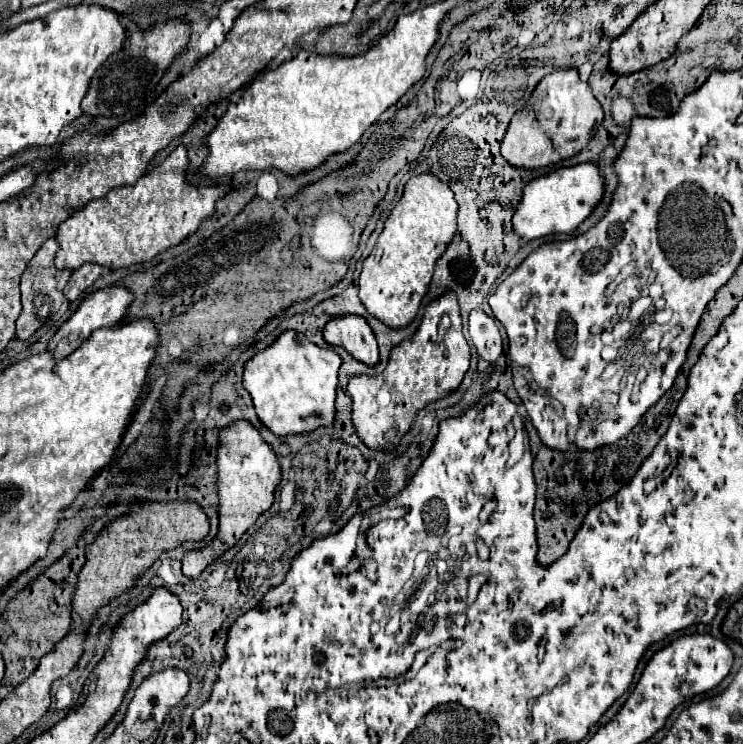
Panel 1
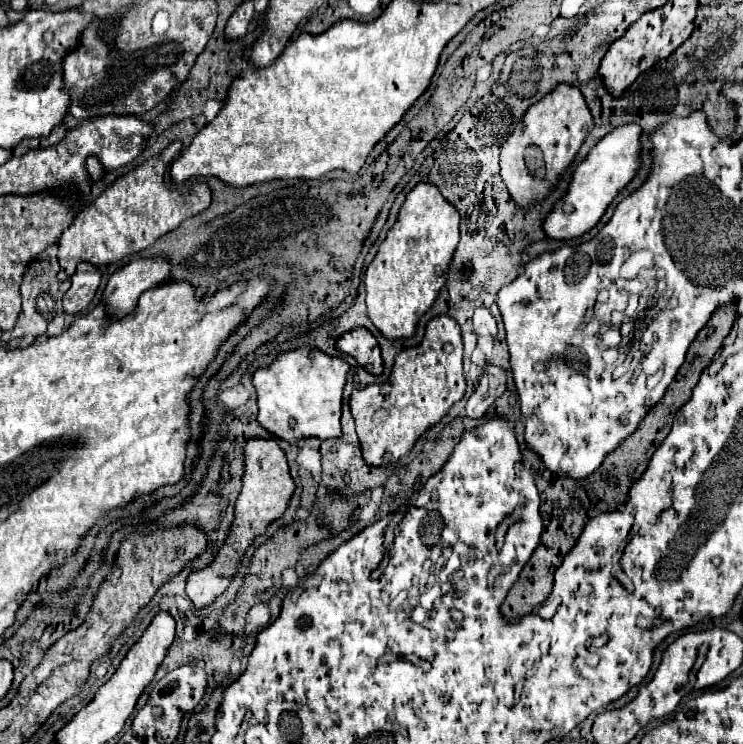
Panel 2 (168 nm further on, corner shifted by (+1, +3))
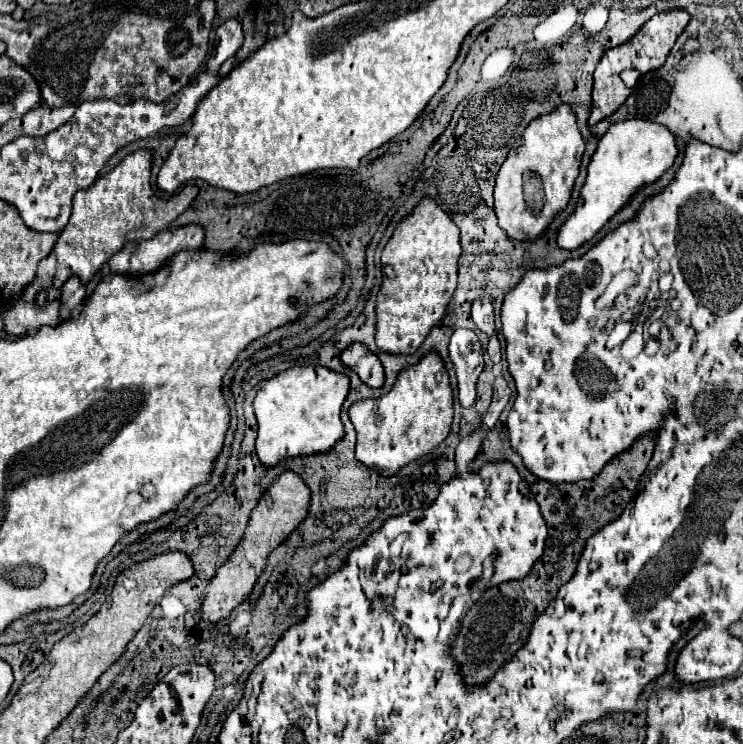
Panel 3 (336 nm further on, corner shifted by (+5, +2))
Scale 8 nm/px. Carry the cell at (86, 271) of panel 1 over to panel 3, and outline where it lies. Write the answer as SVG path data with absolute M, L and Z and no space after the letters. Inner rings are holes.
M70 277L64 287L62 287L62 297L60 297L60 317L68 319L72 317L84 303L86 299L86 287L80 283L78 277Z

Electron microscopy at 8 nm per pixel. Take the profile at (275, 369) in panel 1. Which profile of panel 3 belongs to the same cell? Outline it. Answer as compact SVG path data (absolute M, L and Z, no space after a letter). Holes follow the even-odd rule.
M292 367L268 381L260 383L258 395L254 399L254 411L258 419L258 437L256 437L256 453L264 467L274 467L284 459L314 455L330 451L342 437L344 425L340 421L340 409L350 389L350 379L344 373L332 373L326 367Z

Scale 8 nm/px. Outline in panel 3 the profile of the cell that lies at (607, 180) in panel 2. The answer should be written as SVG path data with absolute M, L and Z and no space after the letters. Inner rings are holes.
M632 119L612 125L600 139L596 153L588 165L586 183L582 187L574 215L560 227L558 245L562 249L578 249L590 241L622 207L630 203L642 185L650 185L672 167L678 155L674 135L660 123Z

